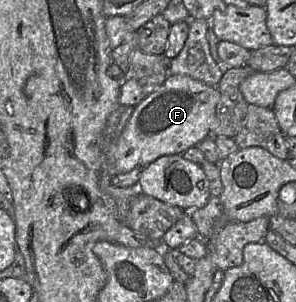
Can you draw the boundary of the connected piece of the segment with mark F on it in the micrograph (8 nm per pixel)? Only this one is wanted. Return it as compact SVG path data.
M169 74L157 90L134 107L116 145L115 175L145 167L162 156L182 154L211 136L216 127L216 106L219 99L217 87L186 75Z

